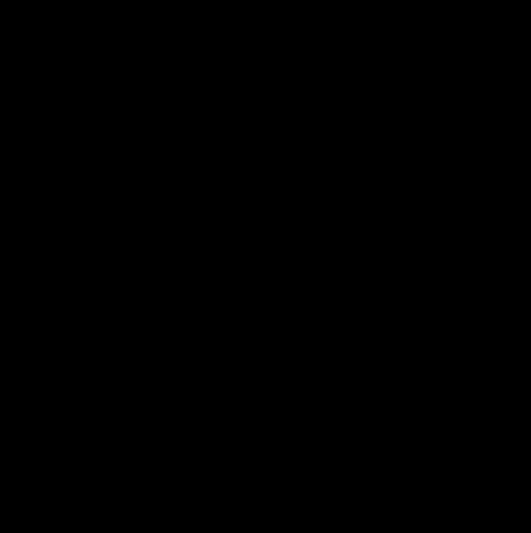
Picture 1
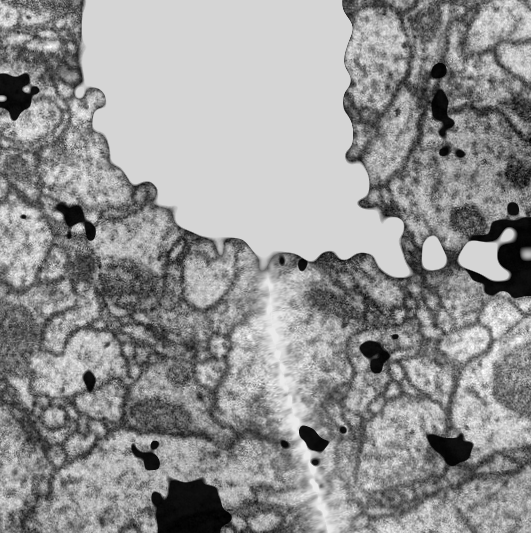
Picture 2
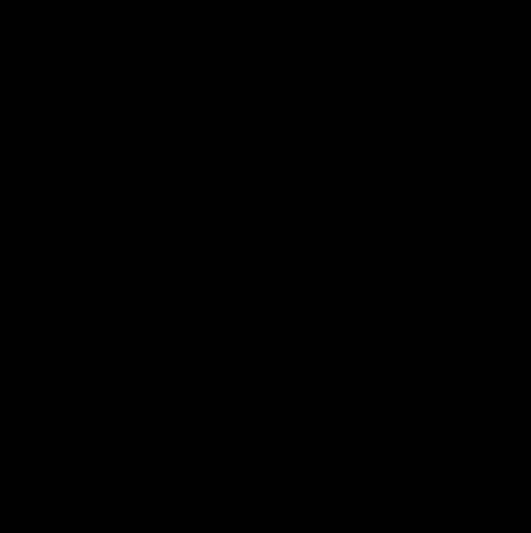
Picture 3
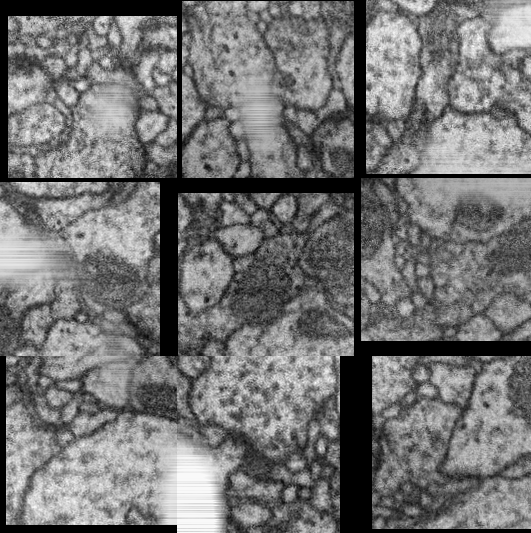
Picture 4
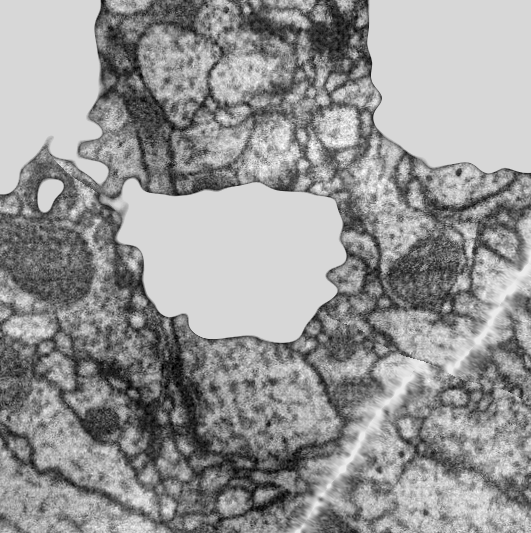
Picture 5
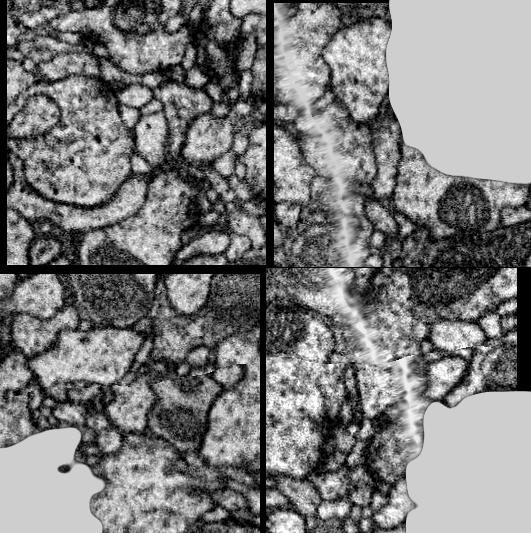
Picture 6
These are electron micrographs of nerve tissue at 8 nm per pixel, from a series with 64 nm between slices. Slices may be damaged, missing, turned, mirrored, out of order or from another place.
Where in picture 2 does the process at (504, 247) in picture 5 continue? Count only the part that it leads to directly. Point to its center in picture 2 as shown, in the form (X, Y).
(55, 267)

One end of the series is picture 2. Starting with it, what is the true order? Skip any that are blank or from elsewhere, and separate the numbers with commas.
2, 4, 6, 5

